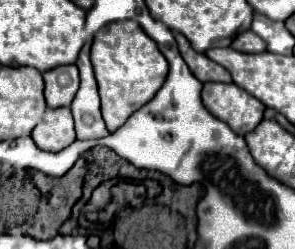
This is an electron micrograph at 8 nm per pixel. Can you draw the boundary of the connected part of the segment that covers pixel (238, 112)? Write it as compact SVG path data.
M203 84L203 104L219 120L223 120L235 134L245 136L263 120L265 104L247 94L237 84Z

